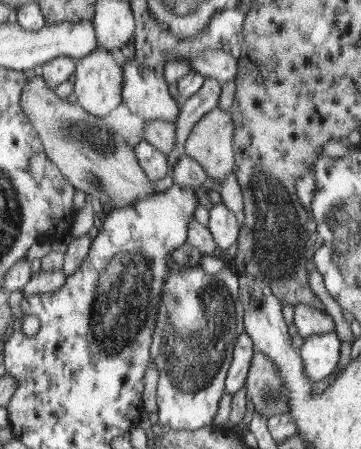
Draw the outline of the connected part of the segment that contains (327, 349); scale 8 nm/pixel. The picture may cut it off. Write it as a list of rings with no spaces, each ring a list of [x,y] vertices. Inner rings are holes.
[[[335,332],[305,338],[300,351],[308,378],[317,382],[333,373],[340,361],[340,349],[344,347]]]

